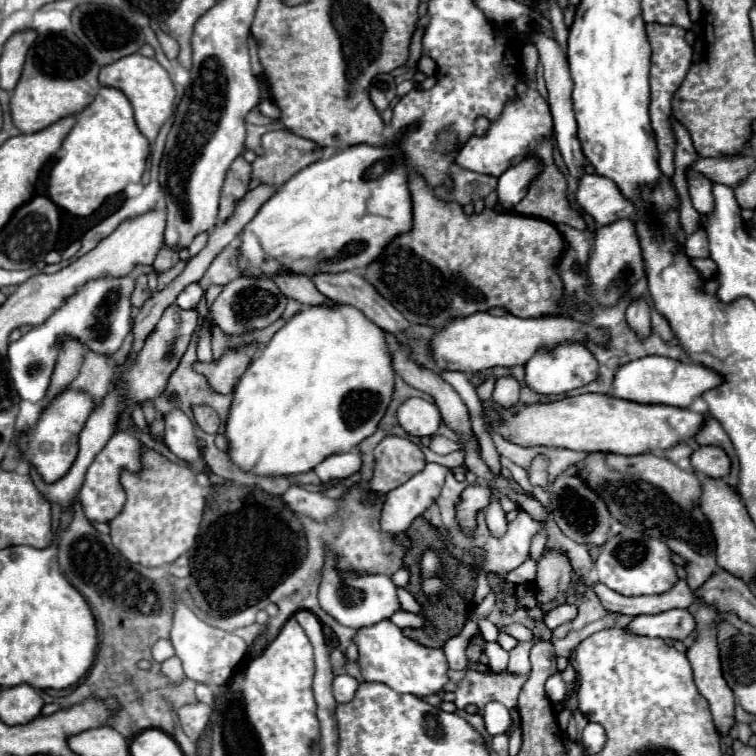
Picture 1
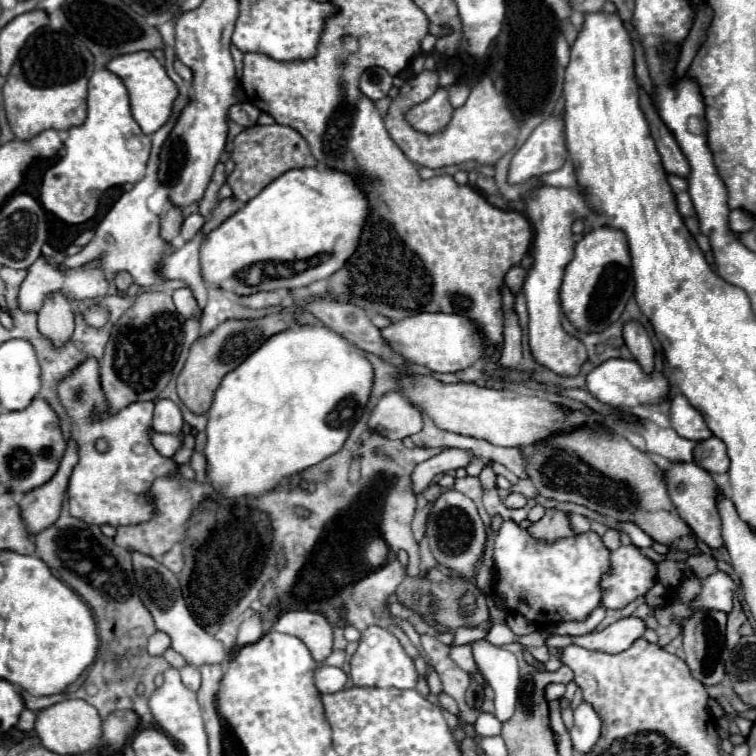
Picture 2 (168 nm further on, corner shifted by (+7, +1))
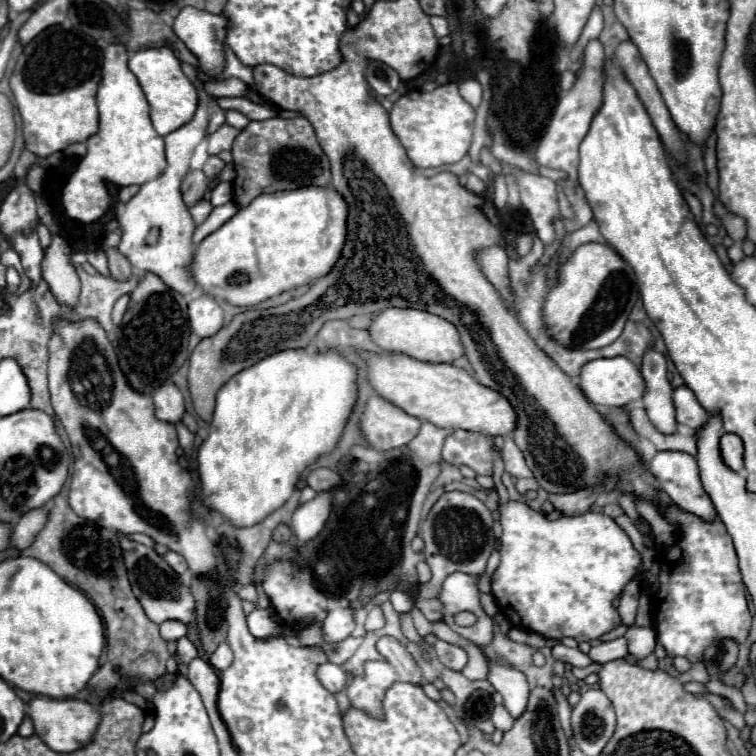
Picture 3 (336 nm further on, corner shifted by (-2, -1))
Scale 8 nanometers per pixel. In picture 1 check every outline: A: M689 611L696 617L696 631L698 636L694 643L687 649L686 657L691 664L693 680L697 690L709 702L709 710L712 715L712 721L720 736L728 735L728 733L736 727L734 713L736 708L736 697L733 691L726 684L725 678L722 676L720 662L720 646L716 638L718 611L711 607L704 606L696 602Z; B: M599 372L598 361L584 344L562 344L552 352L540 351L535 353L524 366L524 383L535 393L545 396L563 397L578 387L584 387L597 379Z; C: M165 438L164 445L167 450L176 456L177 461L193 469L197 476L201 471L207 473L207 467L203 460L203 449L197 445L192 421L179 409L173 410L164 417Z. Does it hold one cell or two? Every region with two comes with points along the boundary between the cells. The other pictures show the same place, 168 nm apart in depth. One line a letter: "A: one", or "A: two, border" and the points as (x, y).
A: one
B: one
C: one

